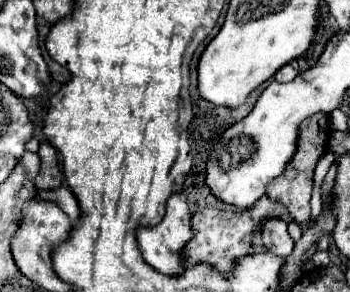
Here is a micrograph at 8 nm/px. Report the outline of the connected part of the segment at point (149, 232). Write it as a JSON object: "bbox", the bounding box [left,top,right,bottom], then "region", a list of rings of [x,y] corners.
{"bbox":[136,191,192,275],"region":[[[184,191],[172,193],[172,197],[166,203],[166,215],[164,219],[154,225],[154,227],[138,227],[136,237],[138,237],[138,247],[142,251],[142,257],[148,265],[152,265],[156,271],[164,275],[178,275],[182,273],[182,245],[190,241],[192,229],[190,229],[190,209],[186,207],[186,195]]]}

